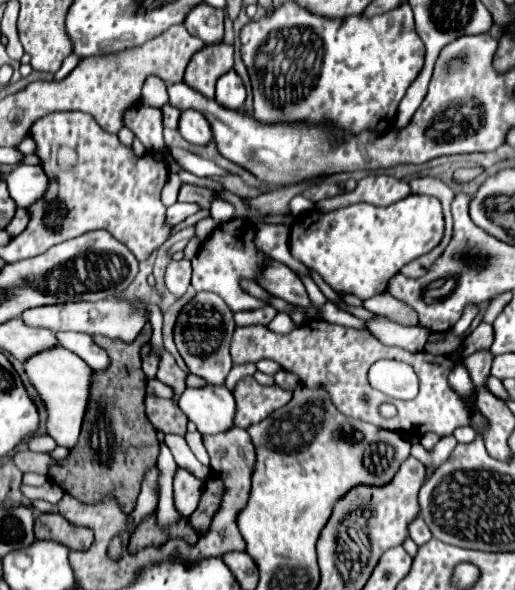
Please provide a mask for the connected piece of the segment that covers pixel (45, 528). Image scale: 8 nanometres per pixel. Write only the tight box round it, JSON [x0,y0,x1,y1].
[36,514,92,550]

